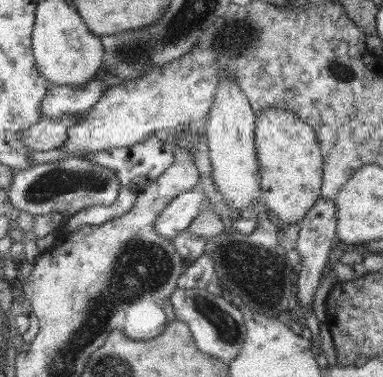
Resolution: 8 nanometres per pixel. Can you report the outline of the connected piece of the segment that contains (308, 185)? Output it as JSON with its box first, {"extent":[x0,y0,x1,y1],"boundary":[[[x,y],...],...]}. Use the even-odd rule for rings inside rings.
{"extent":[255,106,323,224],"boundary":[[[270,106],[259,114],[255,148],[260,166],[260,202],[283,222],[299,224],[321,197],[323,157],[314,128],[289,112]]]}

